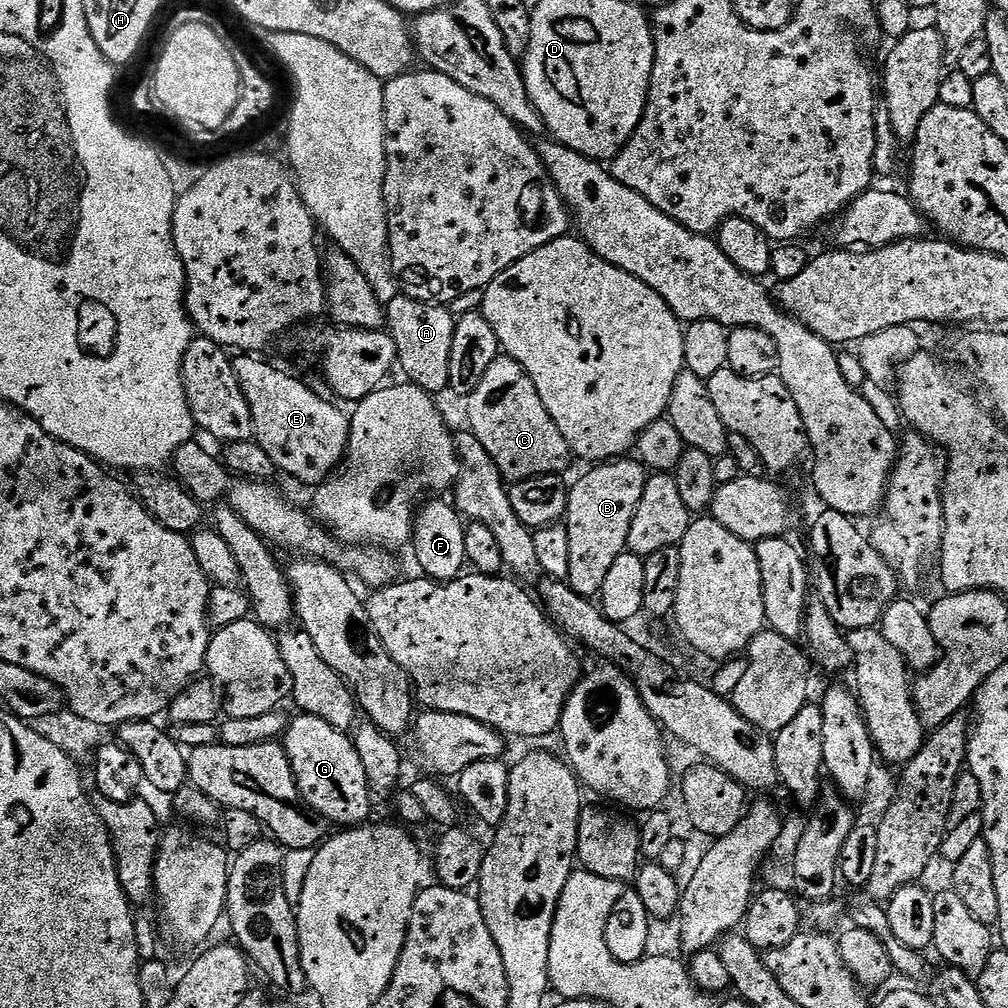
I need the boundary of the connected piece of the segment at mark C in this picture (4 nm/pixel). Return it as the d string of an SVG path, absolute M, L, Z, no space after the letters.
M506 354L496 357L492 363L490 384L492 380L492 404L484 408L484 412L472 412L468 416L470 431L477 436L479 442L485 446L490 457L497 463L498 470L505 481L515 482L529 480L535 476L554 476L567 473L568 463L574 460L566 438L562 438L562 430L554 426L554 418L546 414L546 406L542 406L542 398L538 398L538 390L534 382L526 374L526 370L518 363L511 360Z

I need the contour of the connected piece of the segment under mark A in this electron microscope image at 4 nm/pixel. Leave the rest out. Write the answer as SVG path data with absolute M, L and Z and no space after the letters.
M406 295L395 296L386 305L386 330L394 338L396 358L399 371L404 371L411 383L418 385L422 390L433 394L445 391L450 382L450 346L454 346L454 330L457 317L448 313L449 309L442 304L427 304Z

